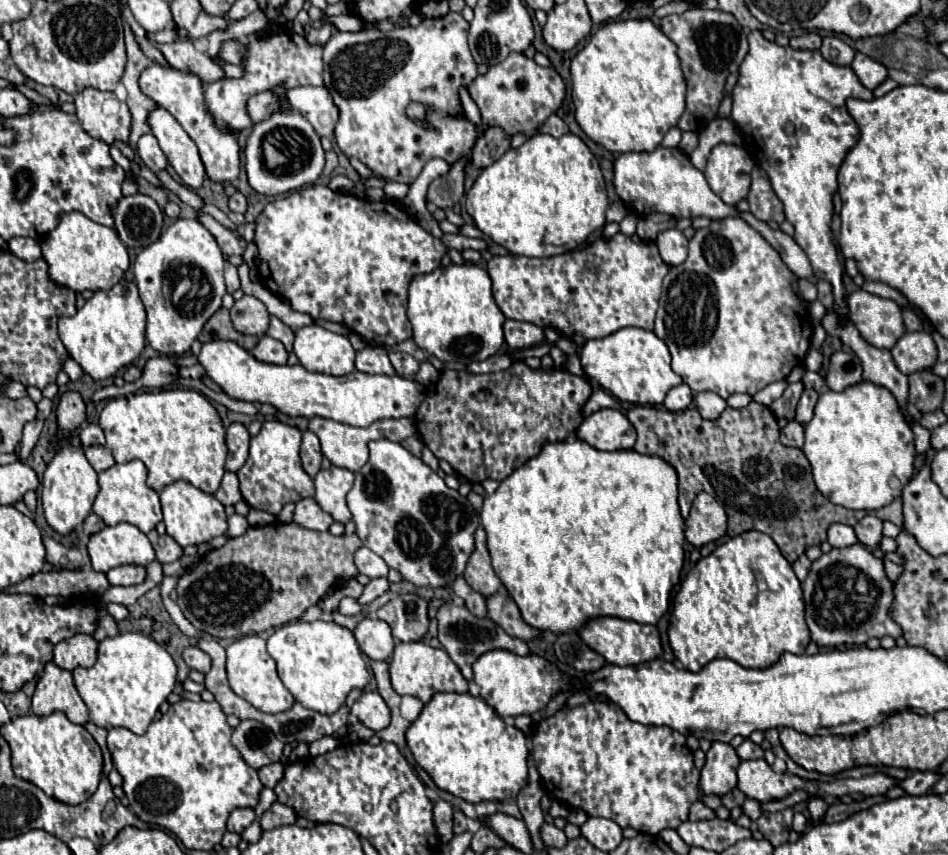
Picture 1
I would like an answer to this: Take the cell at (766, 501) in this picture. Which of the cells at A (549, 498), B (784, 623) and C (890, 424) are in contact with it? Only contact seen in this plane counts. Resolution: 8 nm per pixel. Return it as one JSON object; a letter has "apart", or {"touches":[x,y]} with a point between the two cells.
{"A":{"touches":[675,473]},"B":{"touches":[771,539]},"C":{"touches":[821,492]}}

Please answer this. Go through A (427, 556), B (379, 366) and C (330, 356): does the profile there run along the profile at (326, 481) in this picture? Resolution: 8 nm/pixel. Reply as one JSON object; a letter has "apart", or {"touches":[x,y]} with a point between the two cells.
{"A":{"touches":[346,498]},"B":"apart","C":"apart"}

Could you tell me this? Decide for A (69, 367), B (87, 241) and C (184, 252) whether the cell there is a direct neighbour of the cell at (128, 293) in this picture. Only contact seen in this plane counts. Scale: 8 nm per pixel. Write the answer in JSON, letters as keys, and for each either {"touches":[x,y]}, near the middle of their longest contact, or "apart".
{"A":{"touches":[78,364]},"B":{"touches":[109,288]},"C":{"touches":[144,310]}}

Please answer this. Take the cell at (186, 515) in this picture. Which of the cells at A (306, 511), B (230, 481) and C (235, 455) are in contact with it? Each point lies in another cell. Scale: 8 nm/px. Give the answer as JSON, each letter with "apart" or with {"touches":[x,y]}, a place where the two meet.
{"A":"apart","B":{"touches":[219,500]},"C":"apart"}

